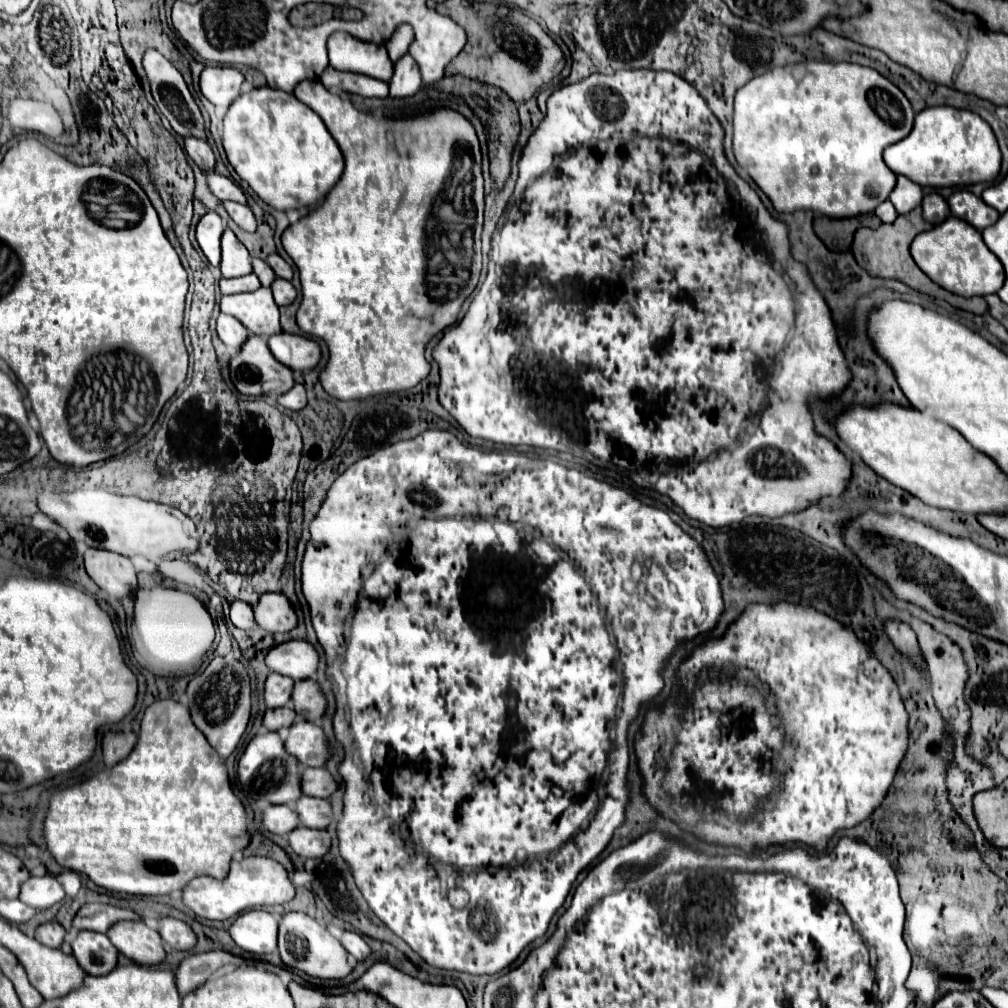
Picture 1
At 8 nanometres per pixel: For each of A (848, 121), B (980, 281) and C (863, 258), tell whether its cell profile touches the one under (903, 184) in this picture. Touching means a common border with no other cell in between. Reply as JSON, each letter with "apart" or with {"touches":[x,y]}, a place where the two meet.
{"A":{"touches":[894,187]},"B":"apart","C":{"touches":[909,211]}}

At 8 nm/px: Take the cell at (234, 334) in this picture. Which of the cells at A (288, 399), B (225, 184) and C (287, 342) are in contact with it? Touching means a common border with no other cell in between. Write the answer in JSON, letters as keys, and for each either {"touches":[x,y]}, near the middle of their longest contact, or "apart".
{"A":"apart","B":"apart","C":"apart"}

